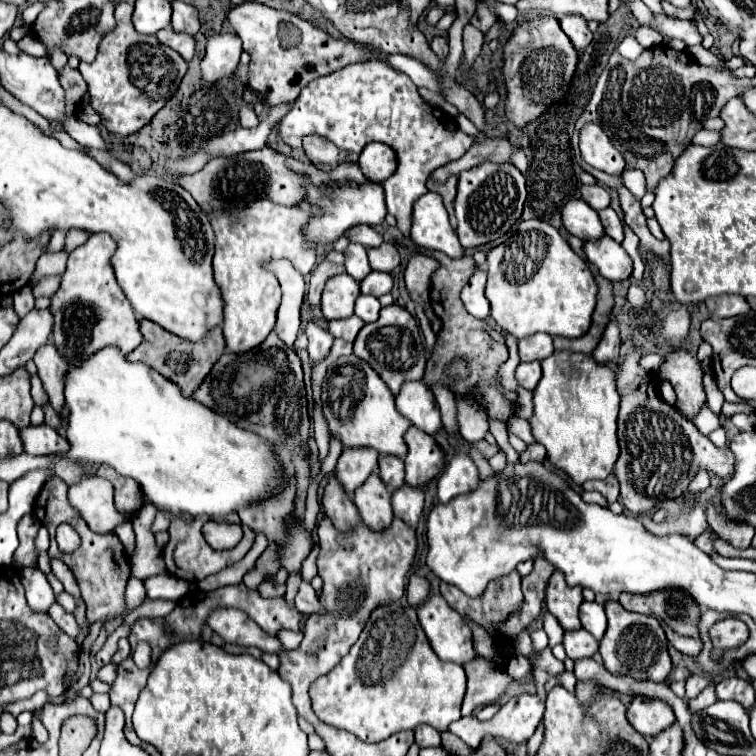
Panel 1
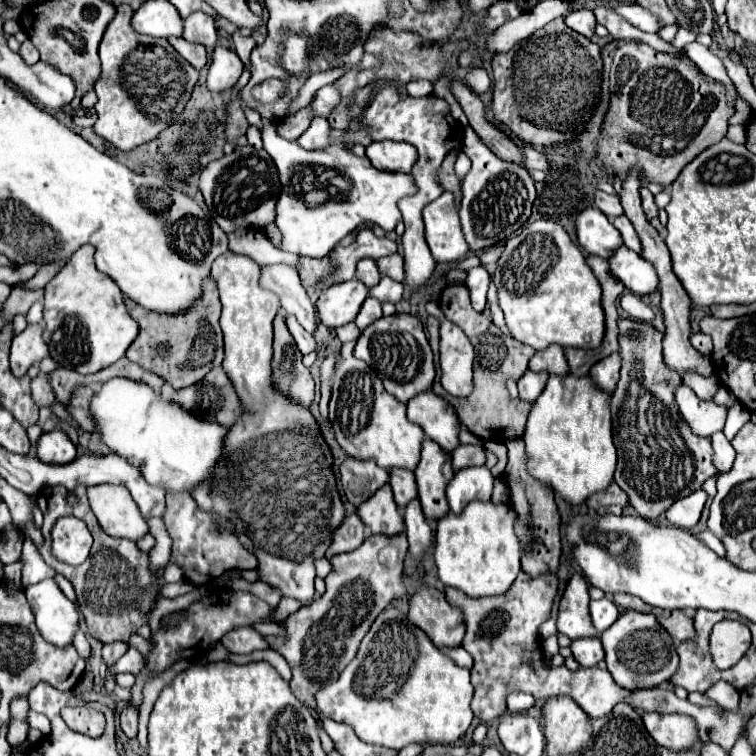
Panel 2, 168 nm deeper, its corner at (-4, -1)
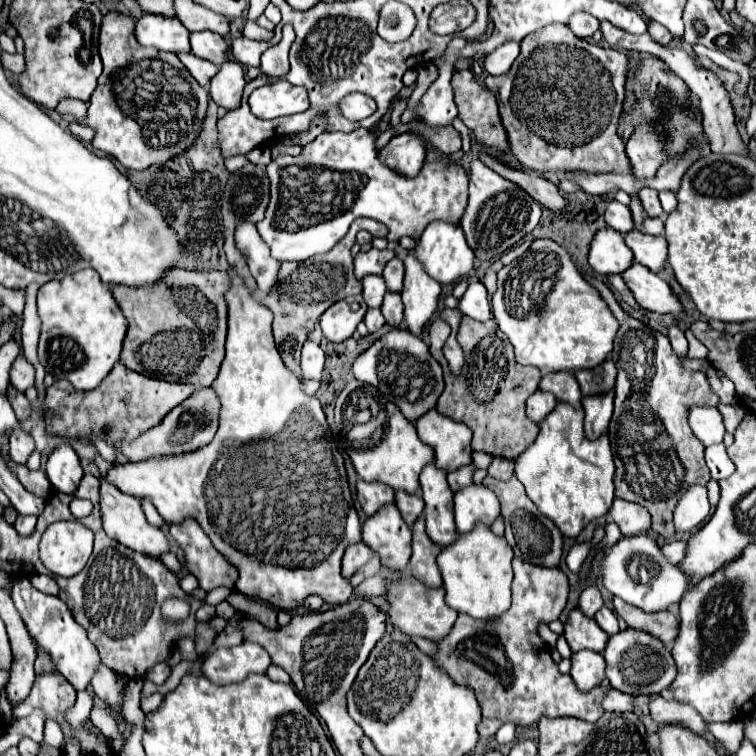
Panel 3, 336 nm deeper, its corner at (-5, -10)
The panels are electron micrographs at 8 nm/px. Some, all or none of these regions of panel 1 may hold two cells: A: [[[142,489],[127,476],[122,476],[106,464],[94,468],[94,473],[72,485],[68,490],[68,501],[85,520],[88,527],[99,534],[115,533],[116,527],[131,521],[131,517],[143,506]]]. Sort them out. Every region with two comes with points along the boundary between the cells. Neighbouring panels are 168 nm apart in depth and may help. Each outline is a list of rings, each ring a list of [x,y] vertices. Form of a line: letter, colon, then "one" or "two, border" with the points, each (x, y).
A: two, border (94, 471), (97, 475), (111, 483), (114, 490), (113, 499), (115, 507), (130, 517)

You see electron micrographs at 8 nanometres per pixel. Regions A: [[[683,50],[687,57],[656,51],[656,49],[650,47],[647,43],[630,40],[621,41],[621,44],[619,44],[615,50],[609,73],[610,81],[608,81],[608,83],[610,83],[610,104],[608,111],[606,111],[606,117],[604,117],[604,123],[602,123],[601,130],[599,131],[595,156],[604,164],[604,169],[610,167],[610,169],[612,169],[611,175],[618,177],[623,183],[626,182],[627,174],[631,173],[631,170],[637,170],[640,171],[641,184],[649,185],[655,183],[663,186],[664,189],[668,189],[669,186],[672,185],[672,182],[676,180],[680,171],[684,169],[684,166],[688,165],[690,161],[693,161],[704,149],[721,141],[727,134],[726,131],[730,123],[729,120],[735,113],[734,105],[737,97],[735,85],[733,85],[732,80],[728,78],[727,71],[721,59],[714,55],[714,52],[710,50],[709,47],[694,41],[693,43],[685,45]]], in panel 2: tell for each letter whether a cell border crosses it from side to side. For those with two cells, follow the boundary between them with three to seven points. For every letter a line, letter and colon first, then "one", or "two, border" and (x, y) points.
A: two, border (686, 57), (701, 72), (716, 78), (726, 87), (726, 97), (733, 106)

